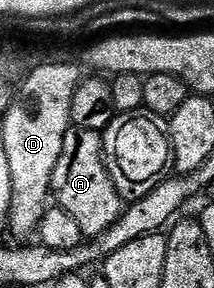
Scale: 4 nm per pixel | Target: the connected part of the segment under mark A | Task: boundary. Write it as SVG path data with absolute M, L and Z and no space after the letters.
M69 126L62 141L62 157L52 178L52 195L55 202L82 229L85 237L101 235L120 219L126 206L125 196L116 188L116 182L110 177L107 165L104 164L104 141L99 131Z

